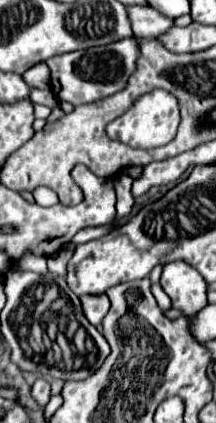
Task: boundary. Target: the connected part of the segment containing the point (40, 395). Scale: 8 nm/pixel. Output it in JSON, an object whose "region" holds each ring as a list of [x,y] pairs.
{"region":[[[36,379],[32,385],[32,397],[38,401],[38,405],[46,405],[50,399],[50,383],[46,379]]]}

